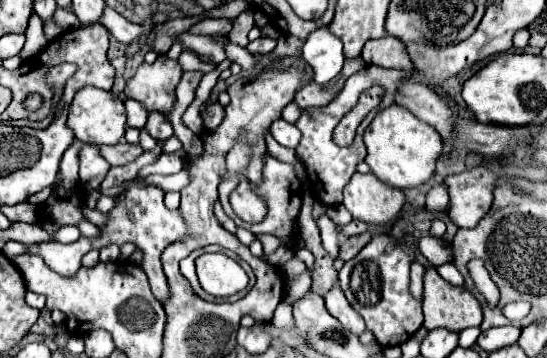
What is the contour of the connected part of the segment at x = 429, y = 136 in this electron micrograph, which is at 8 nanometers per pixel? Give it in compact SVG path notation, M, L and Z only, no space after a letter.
M397 104L381 110L373 118L373 122L367 126L363 134L363 140L367 146L365 162L369 164L371 172L381 182L397 186L401 190L425 184L435 172L435 162L443 150L443 140L439 132L423 120L415 118L407 108L401 108Z

